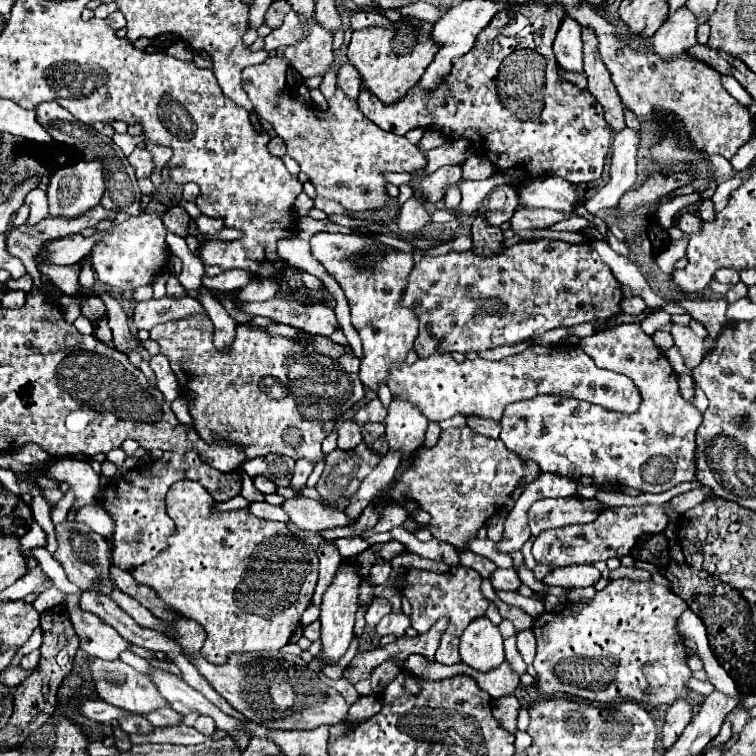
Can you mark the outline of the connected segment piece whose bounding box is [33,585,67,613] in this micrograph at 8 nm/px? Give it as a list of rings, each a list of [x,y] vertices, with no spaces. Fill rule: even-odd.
[[[55,585],[53,587],[49,587],[47,591],[43,591],[35,601],[33,601],[33,607],[37,609],[37,611],[47,611],[47,607],[53,607],[53,605],[57,605],[59,601],[63,601],[67,597],[67,593],[65,591],[61,591],[61,589],[57,589]]]

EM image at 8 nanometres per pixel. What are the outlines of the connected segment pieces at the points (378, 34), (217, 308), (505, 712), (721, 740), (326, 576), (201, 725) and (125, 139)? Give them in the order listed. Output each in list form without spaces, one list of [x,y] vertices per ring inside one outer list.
[[[403,17],[395,23],[395,29],[359,29],[347,49],[349,63],[359,71],[363,89],[371,91],[381,103],[397,103],[403,95],[417,85],[427,65],[435,55],[435,43],[431,43],[431,23],[415,17]]]
[[[201,287],[199,301],[203,303],[209,319],[213,321],[213,343],[215,343],[215,347],[219,347],[219,351],[229,353],[231,345],[235,341],[237,321],[229,317],[225,307],[213,295],[209,295],[209,291],[205,287]]]
[[[501,697],[495,701],[495,707],[493,707],[493,715],[495,719],[507,727],[509,733],[517,733],[517,713],[519,713],[521,705],[515,697]]]
[[[724,722],[719,734],[707,745],[707,748],[725,744],[732,736],[731,723]]]
[[[327,541],[325,545],[321,545],[317,555],[319,555],[319,581],[317,581],[317,587],[313,593],[313,601],[311,601],[311,605],[315,605],[315,607],[321,605],[321,597],[327,591],[327,587],[333,583],[335,573],[343,561],[343,557],[335,549],[333,541]]]
[[[199,717],[197,721],[195,721],[195,729],[199,731],[199,733],[203,733],[203,735],[213,735],[215,733],[215,721],[211,719],[211,717]]]
[[[115,133],[115,135],[113,135],[113,141],[115,141],[115,145],[121,147],[121,151],[123,151],[125,155],[129,155],[129,153],[139,145],[139,143],[145,141],[145,137],[143,137],[143,135],[141,135],[141,137],[131,137],[129,133],[125,133],[125,135]]]

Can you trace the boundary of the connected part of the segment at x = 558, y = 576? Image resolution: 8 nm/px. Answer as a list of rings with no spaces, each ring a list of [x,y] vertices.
[[[583,563],[583,565],[571,565],[571,567],[553,569],[543,581],[547,585],[559,585],[559,587],[573,589],[573,587],[589,587],[589,585],[595,585],[599,577],[601,577],[601,573],[593,565]]]

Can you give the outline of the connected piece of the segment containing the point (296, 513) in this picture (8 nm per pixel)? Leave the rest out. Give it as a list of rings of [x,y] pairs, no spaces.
[[[303,495],[287,499],[281,507],[289,515],[291,523],[295,523],[303,531],[323,531],[331,527],[343,527],[349,523],[343,511],[325,509],[319,501]]]

